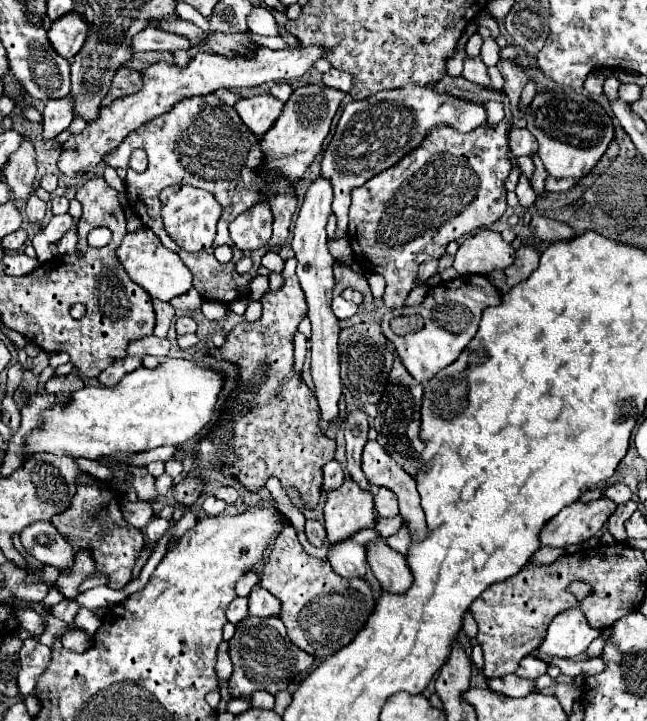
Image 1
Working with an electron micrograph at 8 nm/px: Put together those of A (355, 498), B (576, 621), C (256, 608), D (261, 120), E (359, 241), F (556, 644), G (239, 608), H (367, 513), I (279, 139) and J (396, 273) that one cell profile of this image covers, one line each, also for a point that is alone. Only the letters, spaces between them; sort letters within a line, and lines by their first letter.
A H
B F
C
D
E J
G
I

